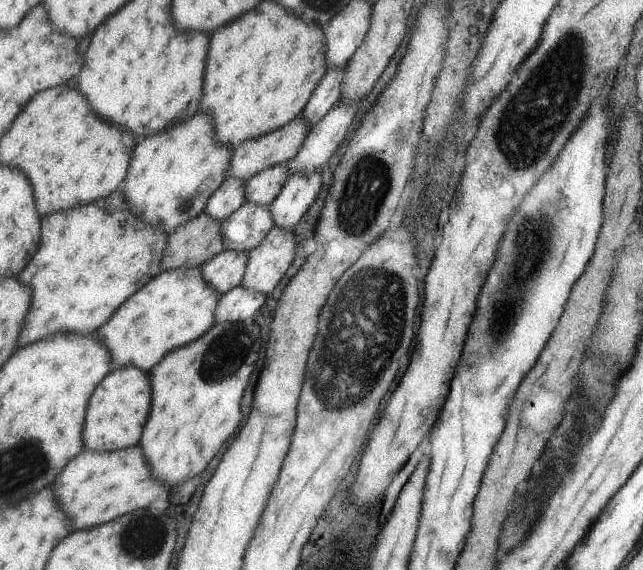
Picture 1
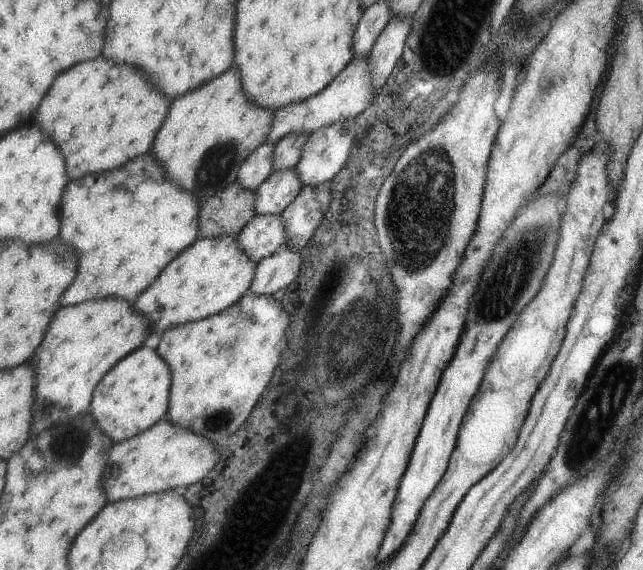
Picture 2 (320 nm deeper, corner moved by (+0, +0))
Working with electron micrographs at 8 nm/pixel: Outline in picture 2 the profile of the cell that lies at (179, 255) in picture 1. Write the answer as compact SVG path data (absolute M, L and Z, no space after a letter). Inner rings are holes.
M235 181L215 192L199 208L197 239L237 236L254 218L253 200L254 192L239 188Z

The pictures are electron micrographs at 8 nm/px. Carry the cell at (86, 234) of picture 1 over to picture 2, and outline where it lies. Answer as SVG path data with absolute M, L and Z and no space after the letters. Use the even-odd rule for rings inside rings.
M151 154L135 156L119 168L107 170L105 174L83 176L75 182L69 182L63 190L63 198L60 199L59 238L65 244L71 244L77 254L77 276L59 298L61 306L107 297L132 303L175 256L197 240L197 218L200 208L197 198L191 192L171 184L171 180L167 180L161 172L159 164L155 164Z

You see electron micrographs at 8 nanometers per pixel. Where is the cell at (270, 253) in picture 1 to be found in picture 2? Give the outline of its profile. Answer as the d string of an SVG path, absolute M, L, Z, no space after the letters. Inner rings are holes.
M330 182L304 186L295 196L295 199L280 213L285 232L285 246L293 252L298 251L293 242L302 238L312 238L319 226L323 214L329 209L331 196L329 196Z

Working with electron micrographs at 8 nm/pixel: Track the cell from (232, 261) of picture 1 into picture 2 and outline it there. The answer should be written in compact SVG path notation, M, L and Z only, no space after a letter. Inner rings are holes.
M280 214L254 216L235 236L235 242L243 256L251 262L259 262L285 245L285 232Z

